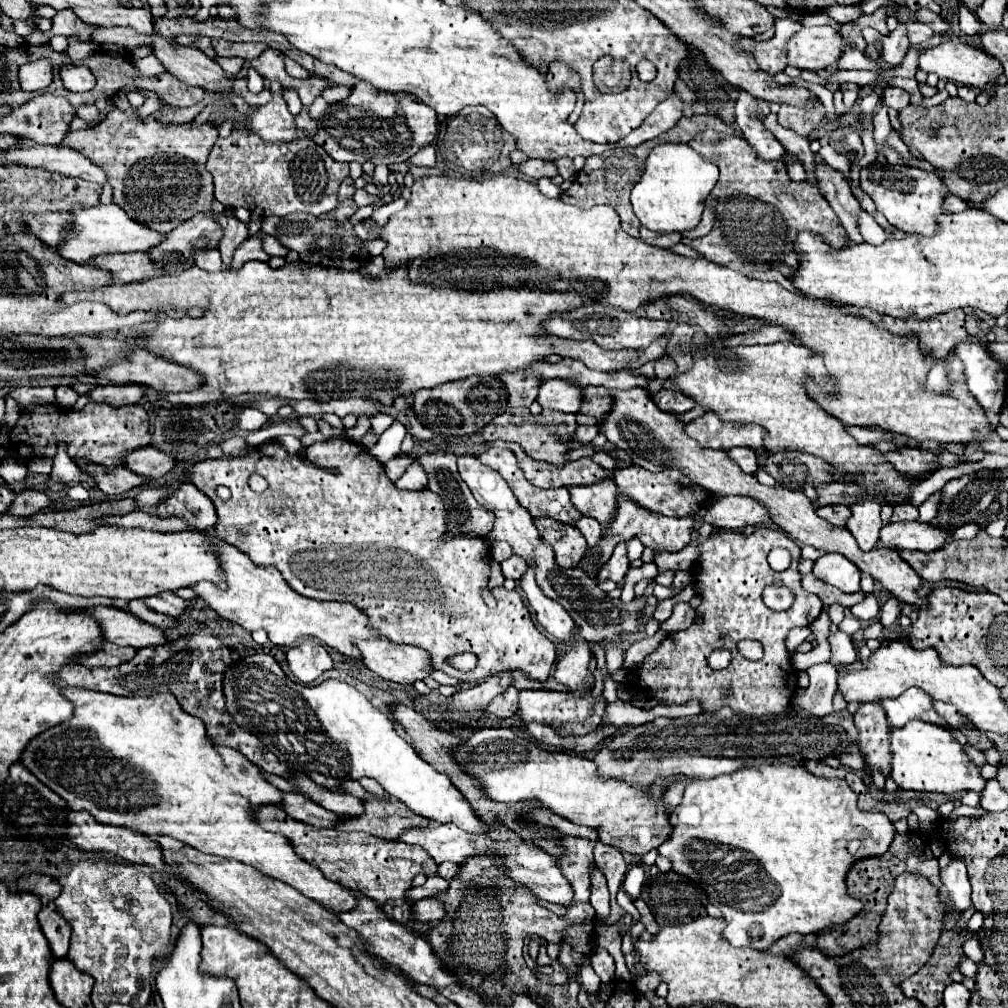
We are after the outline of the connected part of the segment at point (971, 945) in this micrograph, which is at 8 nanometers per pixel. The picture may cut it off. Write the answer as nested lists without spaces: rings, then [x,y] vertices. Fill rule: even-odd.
[[[978,937],[968,939],[963,945],[963,950],[964,953],[975,963],[983,961],[984,952],[981,949]]]

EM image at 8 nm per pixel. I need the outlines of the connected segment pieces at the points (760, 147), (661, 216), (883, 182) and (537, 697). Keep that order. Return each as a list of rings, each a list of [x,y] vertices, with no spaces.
[[[739,93],[737,105],[735,105],[735,117],[737,125],[743,133],[743,137],[755,147],[757,155],[767,161],[777,161],[785,153],[783,145],[775,139],[775,135],[763,125],[763,117],[771,113],[769,103],[763,99],[757,99],[749,93]]]
[[[655,145],[645,161],[645,171],[631,191],[631,205],[641,225],[657,231],[689,231],[701,221],[705,201],[719,179],[717,167],[695,153],[689,145]]]
[[[877,157],[871,165],[861,169],[861,187],[875,201],[877,211],[883,213],[885,219],[899,231],[909,235],[933,235],[937,227],[933,219],[943,213],[943,183],[937,175],[917,167],[889,165],[881,161],[881,157]]]
[[[521,691],[519,693],[519,715],[521,715],[524,723],[528,724],[534,721],[551,723],[563,735],[589,733],[589,731],[593,731],[601,723],[601,717],[605,713],[605,707],[607,707],[605,697],[601,695],[597,699],[591,693],[587,693],[583,697],[575,697],[575,695],[567,695],[567,693],[555,693],[555,691]]]

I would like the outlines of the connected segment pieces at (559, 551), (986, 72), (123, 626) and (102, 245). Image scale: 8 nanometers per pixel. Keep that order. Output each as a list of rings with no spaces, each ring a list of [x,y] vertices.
[[[547,517],[533,519],[533,523],[541,533],[541,537],[551,543],[555,551],[555,561],[563,569],[571,569],[579,565],[579,561],[587,551],[587,543],[585,543],[585,537],[573,525],[563,525]]]
[[[943,41],[941,45],[927,49],[919,55],[919,69],[923,69],[925,73],[937,73],[943,79],[949,79],[953,83],[959,85],[967,85],[967,87],[975,87],[981,91],[987,91],[989,97],[995,95],[995,87],[997,87],[997,79],[1003,73],[1003,65],[999,65],[999,59],[987,55],[985,51],[967,45],[967,43],[955,43],[955,41]]]
[[[93,607],[93,609],[87,609],[87,613],[95,615],[105,639],[111,643],[117,643],[123,647],[135,647],[135,649],[159,647],[159,645],[171,643],[159,627],[141,621],[139,617],[123,609]]]
[[[99,205],[91,209],[75,209],[75,225],[69,231],[69,239],[57,247],[65,259],[71,259],[75,263],[89,263],[91,259],[99,255],[113,255],[113,253],[131,253],[131,251],[151,251],[157,247],[163,239],[167,239],[165,233],[153,231],[137,221],[133,221],[119,205]]]

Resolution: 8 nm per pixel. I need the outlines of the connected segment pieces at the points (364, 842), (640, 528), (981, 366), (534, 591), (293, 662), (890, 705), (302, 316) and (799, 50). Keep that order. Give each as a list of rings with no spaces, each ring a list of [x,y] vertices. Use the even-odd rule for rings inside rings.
[[[261,807],[257,813],[257,823],[267,831],[277,831],[285,835],[291,845],[295,847],[295,853],[305,859],[307,863],[321,869],[321,873],[347,889],[361,891],[367,899],[373,899],[387,915],[389,919],[395,919],[409,929],[415,929],[417,933],[425,933],[429,929],[429,923],[415,921],[411,915],[413,901],[407,899],[407,891],[413,887],[413,879],[417,875],[431,877],[437,873],[437,863],[415,845],[405,843],[383,843],[381,839],[375,839],[371,835],[363,833],[347,833],[347,831],[335,831],[335,829],[317,829],[311,825],[305,825],[301,821],[291,819],[281,807]]]
[[[621,495],[621,503],[619,503],[617,517],[615,517],[615,521],[611,523],[611,529],[607,531],[605,539],[601,541],[601,547],[599,547],[599,555],[601,555],[601,557],[599,557],[599,563],[597,563],[597,565],[603,567],[603,565],[609,561],[609,557],[611,557],[615,545],[629,541],[631,537],[639,539],[645,547],[649,547],[649,549],[653,549],[653,551],[677,553],[677,551],[681,551],[683,547],[689,545],[689,541],[691,541],[691,531],[693,531],[693,523],[695,523],[693,515],[687,515],[687,517],[663,517],[661,513],[645,511],[641,505],[637,505],[635,501],[631,501],[631,499],[625,497],[625,495]]]
[[[961,343],[953,349],[965,365],[967,387],[983,409],[1001,411],[1007,397],[1007,373],[983,345]]]
[[[527,567],[527,573],[523,575],[523,579],[519,581],[521,583],[521,589],[525,591],[525,597],[529,601],[529,605],[533,607],[535,611],[535,617],[537,621],[543,625],[543,629],[553,635],[559,643],[571,643],[573,641],[573,619],[567,615],[567,611],[563,607],[559,607],[559,603],[553,603],[551,599],[547,599],[535,579],[533,579],[533,567]]]
[[[305,639],[301,645],[287,649],[287,665],[303,685],[311,685],[323,671],[333,667],[333,659],[323,645]]]
[[[911,687],[895,699],[885,699],[881,701],[881,705],[895,727],[905,727],[909,721],[915,719],[947,727],[947,721],[933,707],[933,697],[919,687]]]
[[[249,261],[245,263],[245,267],[231,271],[231,269],[223,269],[217,273],[209,273],[203,271],[199,267],[189,267],[179,275],[163,275],[159,279],[147,279],[147,283],[129,283],[129,285],[111,285],[111,287],[101,287],[95,291],[81,291],[81,293],[67,293],[63,295],[63,303],[71,305],[77,301],[101,301],[105,305],[109,305],[115,313],[119,315],[127,315],[131,311],[155,311],[159,307],[207,307],[207,311],[203,313],[203,317],[193,319],[193,317],[183,317],[183,319],[171,319],[167,315],[159,315],[155,319],[155,327],[151,329],[149,337],[147,337],[147,349],[155,355],[163,355],[165,359],[191,367],[197,373],[201,373],[205,377],[205,385],[197,391],[191,393],[161,393],[163,399],[171,401],[173,405],[203,405],[203,403],[211,403],[211,401],[221,401],[221,399],[229,399],[229,397],[237,397],[237,395],[269,395],[269,397],[287,397],[287,399],[317,399],[317,401],[331,401],[331,399],[351,399],[351,397],[365,397],[371,401],[379,401],[383,405],[393,405],[395,397],[399,395],[413,395],[415,391],[423,389],[423,387],[437,387],[449,381],[457,381],[463,377],[471,377],[471,375],[481,375],[481,373],[503,373],[507,371],[507,341],[511,343],[511,371],[517,369],[525,369],[529,365],[533,365],[539,359],[545,359],[547,355],[555,353],[561,357],[571,357],[571,359],[579,359],[583,361],[589,369],[597,369],[597,371],[621,371],[621,369],[637,369],[641,365],[645,365],[647,361],[655,361],[665,357],[667,353],[667,345],[669,345],[669,333],[659,337],[655,345],[651,345],[649,349],[629,349],[629,351],[605,351],[601,349],[597,343],[593,341],[571,341],[571,339],[561,339],[555,335],[549,335],[543,329],[543,321],[551,319],[551,315],[563,315],[571,309],[577,309],[581,305],[585,305],[587,301],[591,301],[589,297],[581,295],[579,291],[567,289],[567,291],[553,291],[553,289],[537,289],[537,287],[499,287],[499,289],[481,289],[481,291],[463,291],[463,289],[453,289],[453,287],[433,287],[433,285],[417,285],[407,277],[407,267],[399,267],[395,271],[387,271],[385,275],[379,277],[371,277],[371,275],[361,275],[359,271],[345,271],[345,269],[335,269],[335,267],[321,267],[321,265],[305,265],[305,263],[287,263],[281,269],[271,269],[267,263],[259,263],[259,261]],[[395,375],[401,377],[399,383],[393,383]]]
[[[805,27],[787,45],[789,65],[799,69],[827,69],[843,53],[843,37],[833,27]]]

